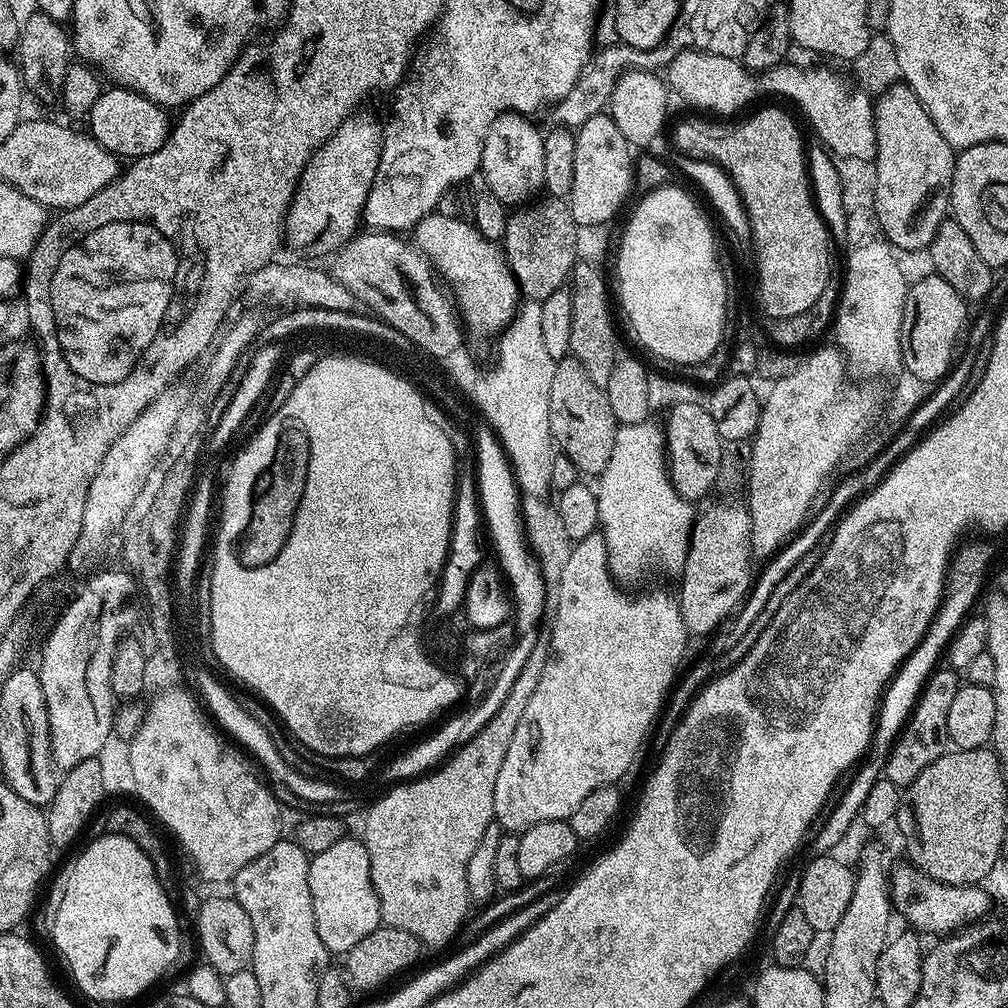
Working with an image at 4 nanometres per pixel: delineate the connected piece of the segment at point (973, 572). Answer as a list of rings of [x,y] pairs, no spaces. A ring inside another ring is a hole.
[[[976,542],[968,546],[963,545],[953,557],[949,565],[948,579],[945,581],[944,598],[940,607],[937,608],[936,616],[932,619],[931,626],[920,639],[917,646],[908,656],[907,660],[900,665],[895,676],[892,677],[878,708],[878,719],[874,725],[874,739],[870,745],[871,755],[876,755],[878,760],[865,759],[859,765],[856,777],[852,780],[852,785],[844,792],[844,797],[836,804],[836,809],[832,813],[827,813],[828,821],[824,825],[819,825],[820,833],[816,836],[816,852],[828,854],[833,851],[832,847],[843,838],[848,832],[848,827],[852,823],[857,823],[860,815],[862,802],[866,802],[866,794],[870,794],[870,786],[874,786],[876,780],[881,779],[882,764],[887,760],[888,749],[893,747],[897,736],[901,735],[910,713],[916,706],[916,698],[920,695],[921,688],[924,687],[925,680],[932,675],[937,667],[936,659],[941,659],[942,653],[947,649],[951,639],[956,635],[957,628],[967,619],[971,613],[970,609],[977,600],[984,580],[985,574],[994,556],[993,548],[986,542]],[[901,727],[901,728],[900,728]],[[868,760],[868,761],[867,761]]]

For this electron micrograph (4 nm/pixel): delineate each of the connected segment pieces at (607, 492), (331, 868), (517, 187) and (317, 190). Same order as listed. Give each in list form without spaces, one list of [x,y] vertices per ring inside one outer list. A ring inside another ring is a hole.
[[[652,422],[642,424],[620,424],[614,438],[614,450],[606,470],[598,477],[596,488],[598,498],[599,531],[608,547],[608,568],[624,586],[632,586],[635,580],[643,578],[647,572],[661,568],[664,572],[679,573],[686,562],[688,544],[691,542],[692,526],[698,512],[693,501],[685,500],[672,485],[668,474],[665,453],[665,433],[655,428]]]
[[[345,838],[334,842],[334,846],[309,859],[308,873],[318,938],[322,938],[322,946],[329,953],[346,954],[366,934],[381,927],[380,899],[370,878],[370,858],[363,839]]]
[[[503,112],[496,116],[483,140],[481,171],[490,183],[491,192],[506,206],[523,205],[544,187],[544,135],[529,120],[523,113]]]
[[[365,110],[357,111],[342,122],[336,133],[323,144],[317,152],[313,152],[296,192],[288,207],[288,215],[284,217],[286,244],[296,252],[305,252],[308,256],[324,256],[335,253],[352,239],[361,227],[366,198],[370,194],[370,186],[374,186],[374,178],[378,174],[378,162],[382,158],[385,125],[380,124]]]

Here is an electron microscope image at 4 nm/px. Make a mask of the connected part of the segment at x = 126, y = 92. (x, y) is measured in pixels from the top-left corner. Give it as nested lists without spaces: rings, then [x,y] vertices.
[[[108,86],[101,91],[94,106],[88,111],[87,131],[107,152],[117,158],[135,158],[154,154],[166,142],[170,131],[170,116],[159,104],[131,88]]]

